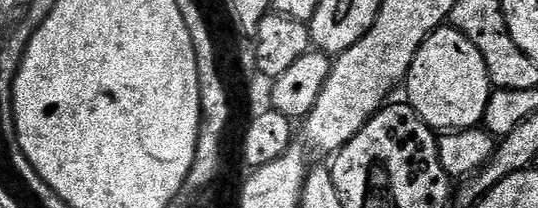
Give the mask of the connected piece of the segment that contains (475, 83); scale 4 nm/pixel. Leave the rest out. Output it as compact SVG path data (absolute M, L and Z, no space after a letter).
M449 24L442 25L441 29L433 31L428 40L418 48L403 86L404 89L409 89L408 105L413 106L418 116L437 132L472 130L480 127L491 93L487 64L483 56L479 56L479 48L475 48L475 44L467 40L467 36L463 36Z

